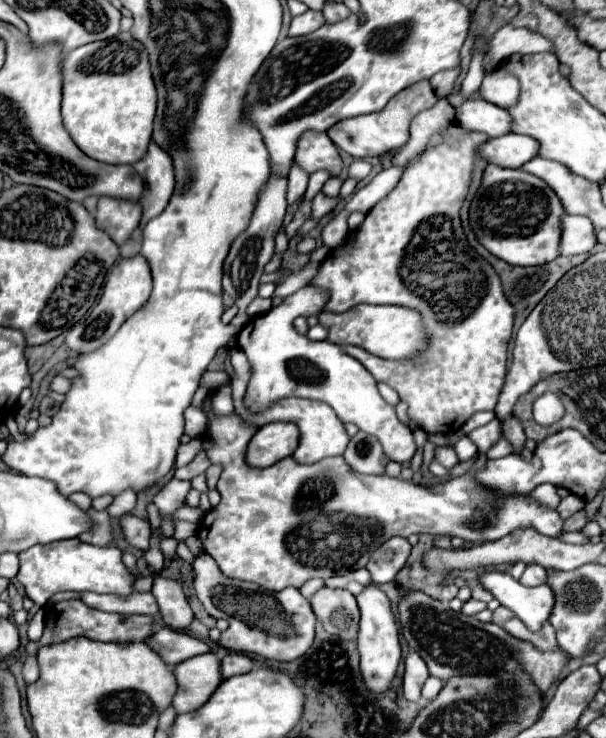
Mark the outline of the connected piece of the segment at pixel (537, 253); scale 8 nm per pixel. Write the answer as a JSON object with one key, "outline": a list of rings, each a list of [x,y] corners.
{"outline":[[[488,164],[482,186],[470,206],[470,224],[480,244],[514,266],[538,266],[558,258],[560,218],[564,206],[554,190],[538,176],[520,168],[510,170]]]}

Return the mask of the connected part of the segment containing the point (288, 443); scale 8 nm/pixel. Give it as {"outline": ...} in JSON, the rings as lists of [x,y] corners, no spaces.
{"outline":[[[272,422],[262,426],[246,450],[246,464],[254,468],[268,468],[278,460],[292,456],[298,446],[298,428],[290,422]]]}

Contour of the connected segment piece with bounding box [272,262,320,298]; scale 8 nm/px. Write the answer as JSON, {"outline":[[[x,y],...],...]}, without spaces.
{"outline":[[[314,262],[314,264],[306,264],[306,266],[304,266],[304,270],[300,270],[300,272],[294,272],[294,274],[290,274],[290,276],[286,276],[286,278],[276,286],[276,292],[272,294],[272,298],[276,298],[276,296],[286,298],[286,296],[294,294],[296,290],[300,290],[302,286],[306,286],[306,284],[316,276],[318,266],[320,266],[318,262]]]}

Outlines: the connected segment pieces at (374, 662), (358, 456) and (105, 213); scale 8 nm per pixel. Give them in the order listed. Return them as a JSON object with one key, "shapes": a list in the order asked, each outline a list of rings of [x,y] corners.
{"shapes":[[[[368,584],[358,596],[358,608],[360,608],[360,632],[358,632],[358,650],[360,650],[360,668],[362,678],[366,686],[374,694],[382,694],[388,684],[392,682],[398,662],[400,662],[400,638],[394,614],[390,610],[388,596],[374,584]]],[[[358,432],[350,438],[344,458],[360,474],[382,474],[388,464],[388,458],[382,452],[378,438],[366,432]]],[[[98,198],[94,216],[100,230],[106,230],[116,244],[124,244],[140,224],[142,206],[138,202],[126,202],[124,198]]]]}

